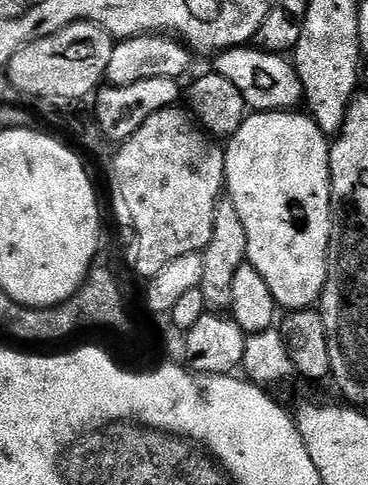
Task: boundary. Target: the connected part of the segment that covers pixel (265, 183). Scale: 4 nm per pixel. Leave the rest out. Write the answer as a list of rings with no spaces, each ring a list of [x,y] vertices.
[[[287,110],[285,112],[254,112],[247,115],[242,125],[236,130],[234,136],[229,138],[225,145],[224,151],[226,154],[226,183],[224,185],[225,191],[228,193],[228,198],[236,206],[236,214],[240,218],[240,222],[244,226],[244,234],[246,235],[246,260],[255,268],[260,274],[260,278],[264,278],[264,282],[268,282],[268,290],[272,290],[272,298],[276,298],[279,309],[293,310],[295,308],[312,308],[317,305],[322,298],[322,291],[324,290],[324,282],[326,281],[326,256],[330,252],[330,145],[331,141],[328,139],[327,133],[320,130],[320,126],[316,126],[316,122],[310,119],[309,115],[302,114],[294,110]]]

